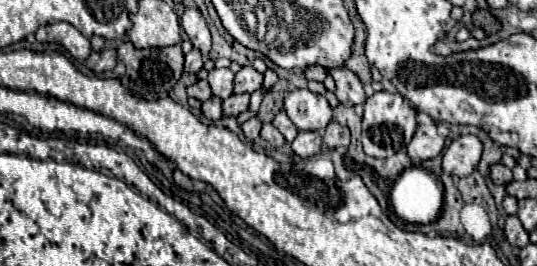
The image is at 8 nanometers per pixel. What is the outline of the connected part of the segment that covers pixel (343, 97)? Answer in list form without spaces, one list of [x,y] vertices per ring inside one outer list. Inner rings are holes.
[[[338,68],[332,70],[332,78],[336,82],[336,96],[340,100],[340,104],[344,106],[356,106],[356,104],[364,104],[366,102],[366,94],[362,88],[360,78],[348,70],[348,68]]]

